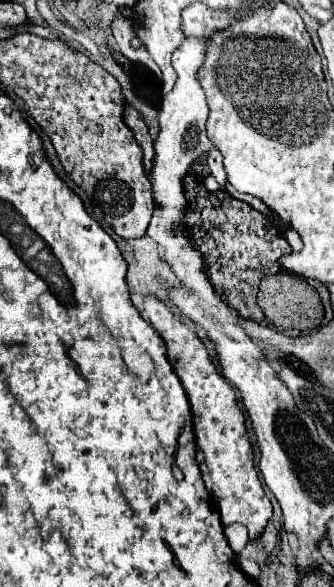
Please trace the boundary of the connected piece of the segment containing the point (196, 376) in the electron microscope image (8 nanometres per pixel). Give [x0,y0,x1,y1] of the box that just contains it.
[142,296,272,540]

